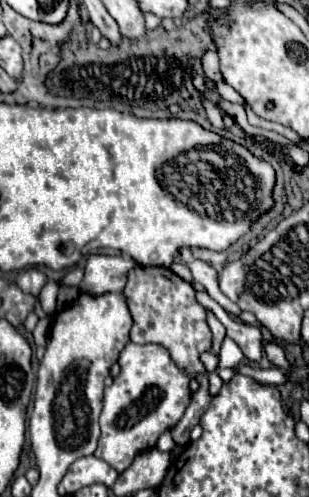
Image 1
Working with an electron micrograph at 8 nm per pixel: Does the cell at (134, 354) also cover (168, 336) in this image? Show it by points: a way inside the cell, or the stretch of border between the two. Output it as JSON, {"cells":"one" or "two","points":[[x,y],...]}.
{"cells":"two","points":[[130,341],[140,345],[159,344],[159,346],[162,346],[169,352],[169,356],[177,365],[177,368],[180,368],[181,372],[185,373]]}

